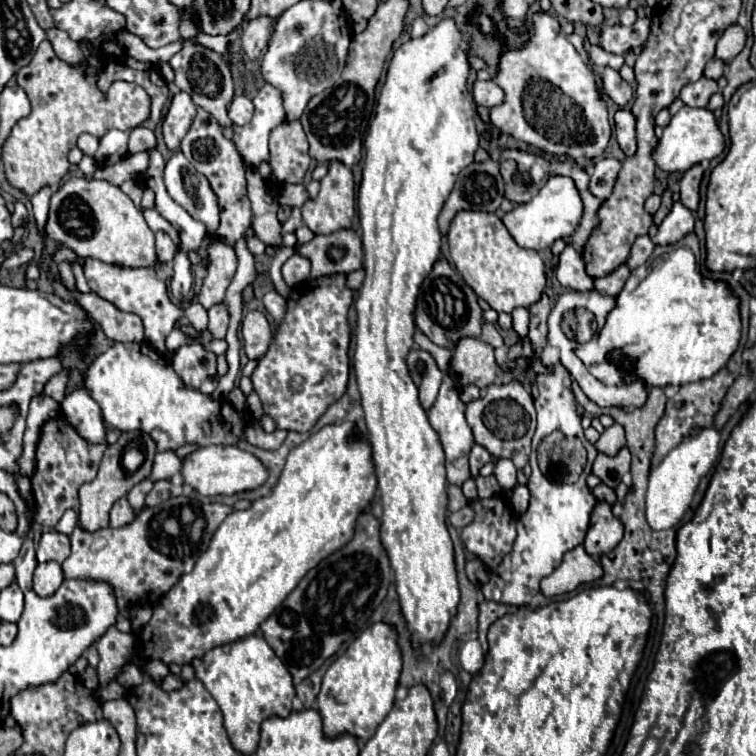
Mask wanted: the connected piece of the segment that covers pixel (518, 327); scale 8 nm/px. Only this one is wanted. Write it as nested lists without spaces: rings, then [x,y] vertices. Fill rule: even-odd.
[[[518,307],[512,311],[512,327],[520,337],[526,337],[526,333],[528,333],[528,309]]]

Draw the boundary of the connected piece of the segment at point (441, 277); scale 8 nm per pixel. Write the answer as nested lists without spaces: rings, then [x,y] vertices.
[[[440,259],[434,263],[430,275],[418,293],[418,303],[414,309],[416,327],[436,345],[452,349],[462,337],[478,337],[482,331],[482,309],[476,301],[476,293],[464,283],[460,273],[450,267],[448,261]]]

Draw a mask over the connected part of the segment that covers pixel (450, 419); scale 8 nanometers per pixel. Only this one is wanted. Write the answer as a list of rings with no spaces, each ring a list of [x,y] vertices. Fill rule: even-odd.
[[[444,375],[444,381],[442,381],[440,393],[438,393],[438,399],[436,399],[434,407],[428,411],[428,421],[434,427],[434,431],[438,433],[440,443],[442,443],[442,449],[446,453],[448,483],[454,483],[454,485],[462,487],[462,483],[472,477],[470,475],[470,467],[468,467],[468,455],[470,455],[470,449],[474,445],[474,437],[472,437],[472,431],[470,431],[470,427],[468,427],[468,423],[464,419],[464,403],[460,401],[458,393],[460,393],[458,383],[450,375]]]

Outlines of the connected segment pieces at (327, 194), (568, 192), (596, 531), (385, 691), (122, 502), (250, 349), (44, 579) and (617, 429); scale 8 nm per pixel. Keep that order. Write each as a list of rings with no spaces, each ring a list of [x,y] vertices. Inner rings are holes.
[[[332,161],[328,165],[328,173],[320,181],[320,193],[318,193],[318,197],[306,201],[300,207],[300,211],[302,211],[302,219],[306,215],[306,225],[316,235],[330,235],[330,233],[334,233],[338,229],[350,227],[352,225],[352,217],[356,215],[356,209],[354,209],[354,177],[352,177],[352,171],[344,163]]]
[[[554,175],[546,181],[546,185],[540,189],[540,193],[534,199],[530,199],[528,203],[516,205],[510,213],[504,215],[502,221],[520,247],[542,251],[550,247],[556,239],[568,239],[576,231],[582,211],[584,211],[582,197],[574,181],[564,175]]]
[[[596,503],[592,515],[590,515],[590,527],[584,539],[584,549],[590,557],[598,559],[604,553],[610,553],[622,539],[624,527],[620,519],[612,515],[612,509],[608,503]]]
[[[374,623],[352,641],[344,655],[340,655],[328,667],[318,693],[318,713],[324,723],[326,739],[348,733],[366,743],[378,729],[378,723],[382,723],[382,719],[390,713],[402,669],[402,657],[396,639],[398,635],[390,625]]]
[[[126,497],[118,499],[110,511],[110,527],[122,527],[132,519],[134,519],[134,509],[130,507],[128,499]]]
[[[250,311],[242,321],[244,351],[250,359],[260,359],[272,341],[272,327],[262,311]]]
[[[46,561],[46,563],[40,563],[34,571],[34,591],[40,595],[40,597],[48,597],[52,595],[64,581],[64,575],[62,575],[62,567],[54,561]]]
[[[614,423],[612,427],[608,427],[600,439],[594,443],[594,447],[604,453],[604,455],[616,455],[622,447],[626,445],[626,437],[624,437],[624,431],[622,431],[622,425]]]

